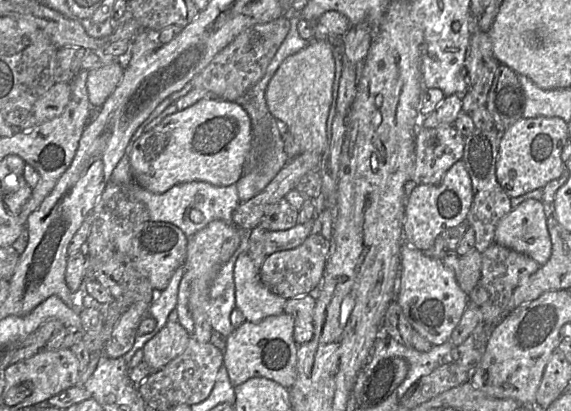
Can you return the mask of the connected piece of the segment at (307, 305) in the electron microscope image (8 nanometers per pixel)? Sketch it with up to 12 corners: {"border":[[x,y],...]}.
{"border":[[306,294],[286,300],[297,345],[314,334],[316,300]]}

